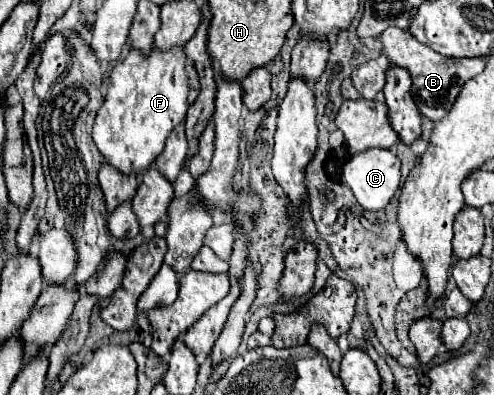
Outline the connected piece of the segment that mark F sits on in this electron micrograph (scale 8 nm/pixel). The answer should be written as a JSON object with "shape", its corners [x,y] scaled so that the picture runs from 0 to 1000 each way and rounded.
{"shape":[[[267,122],[263,137],[227,172],[219,192],[219,233],[190,304],[186,339],[219,415],[251,441],[287,435],[308,420],[332,380],[348,324],[377,304],[377,248],[385,223],[372,162],[372,122],[344,122],[336,132],[308,122],[304,137],[287,137],[279,122]]]}

